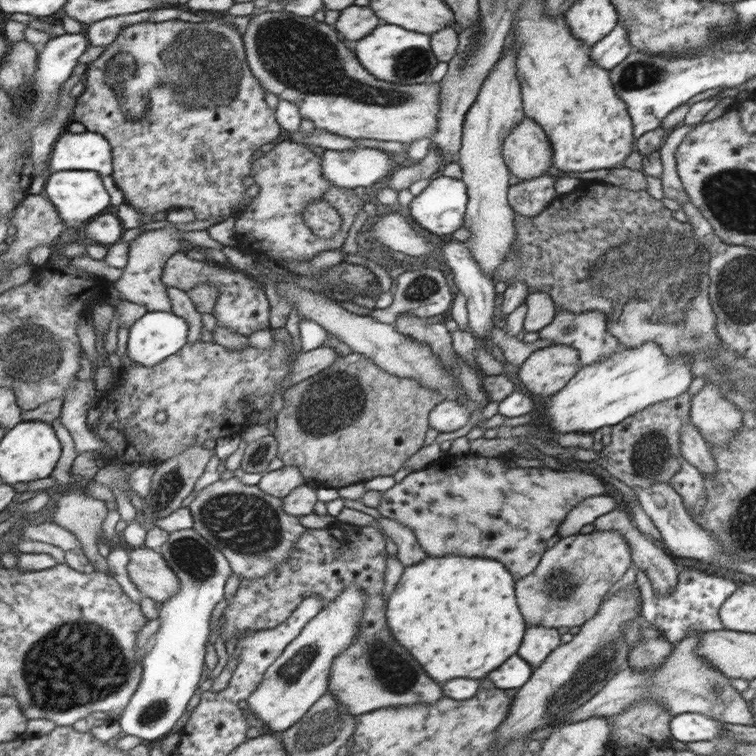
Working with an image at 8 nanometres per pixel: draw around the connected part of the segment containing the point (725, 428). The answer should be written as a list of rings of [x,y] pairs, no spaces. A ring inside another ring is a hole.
[[[713,382],[705,383],[691,398],[689,420],[697,428],[699,434],[711,446],[727,446],[735,438],[742,425],[742,413],[732,402],[720,392],[721,388]]]

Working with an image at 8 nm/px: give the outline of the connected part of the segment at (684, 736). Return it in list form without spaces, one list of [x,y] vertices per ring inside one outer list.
[[[679,713],[669,720],[670,736],[678,743],[712,740],[719,733],[721,722],[695,713]]]

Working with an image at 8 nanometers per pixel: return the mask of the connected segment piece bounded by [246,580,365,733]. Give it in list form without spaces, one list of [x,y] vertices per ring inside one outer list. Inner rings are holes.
[[[353,580],[336,600],[321,608],[300,635],[268,666],[256,690],[246,700],[250,712],[263,722],[266,729],[274,733],[287,730],[321,694],[328,692],[329,667],[351,643],[364,607],[365,592]]]

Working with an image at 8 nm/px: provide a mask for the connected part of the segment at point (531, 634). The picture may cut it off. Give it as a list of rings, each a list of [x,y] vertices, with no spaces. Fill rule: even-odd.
[[[530,627],[524,636],[525,644],[521,644],[521,652],[517,654],[532,668],[537,667],[561,644],[559,636],[553,628]]]

